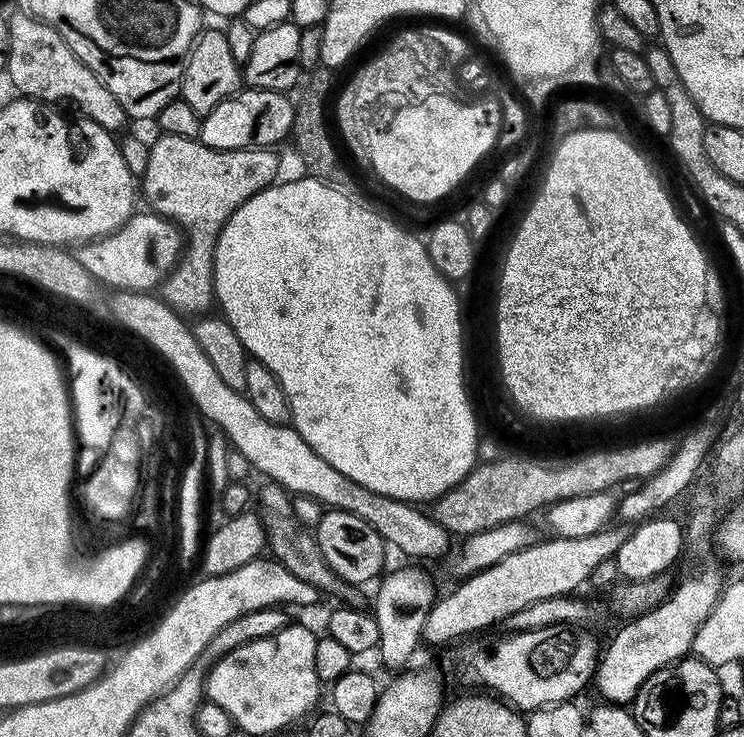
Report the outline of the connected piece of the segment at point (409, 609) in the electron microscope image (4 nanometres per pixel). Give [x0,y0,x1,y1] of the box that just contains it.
[374,567,438,674]

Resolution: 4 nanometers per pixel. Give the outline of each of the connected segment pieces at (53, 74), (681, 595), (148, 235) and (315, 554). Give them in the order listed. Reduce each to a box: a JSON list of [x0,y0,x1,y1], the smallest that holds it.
[[8,11,126,134],[594,564,726,706],[75,210,182,293],[258,482,366,610]]

